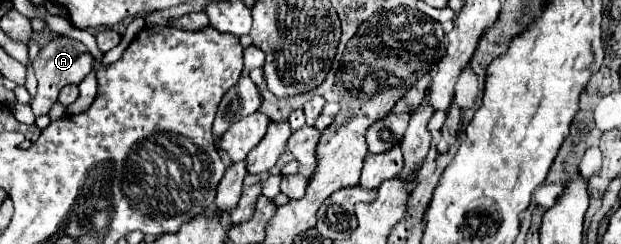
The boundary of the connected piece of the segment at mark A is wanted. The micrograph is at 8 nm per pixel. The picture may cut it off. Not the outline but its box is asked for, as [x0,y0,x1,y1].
[30,37,94,115]

